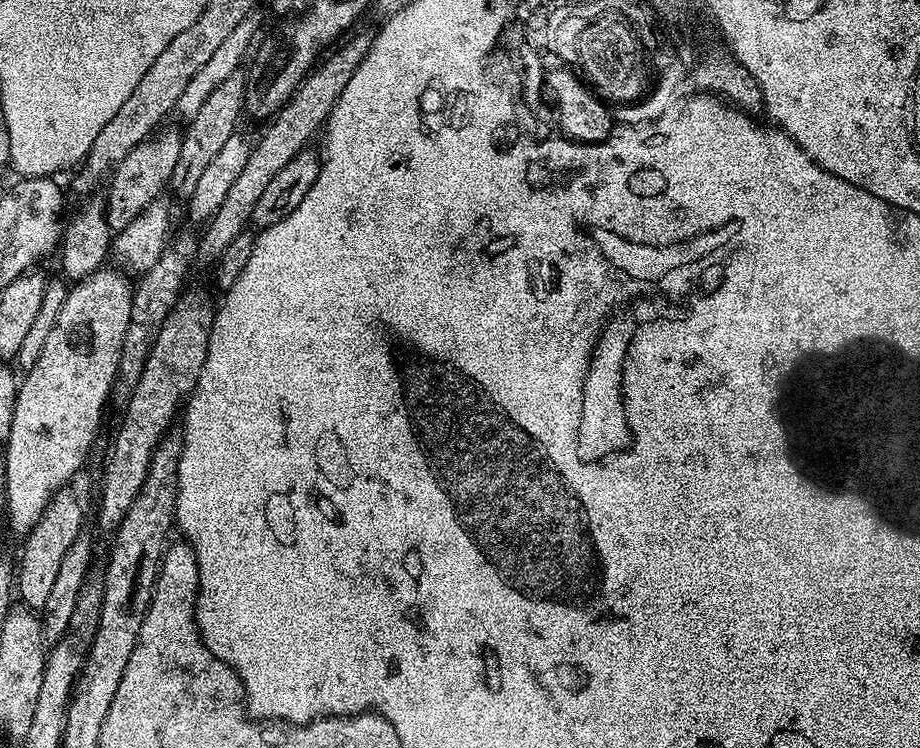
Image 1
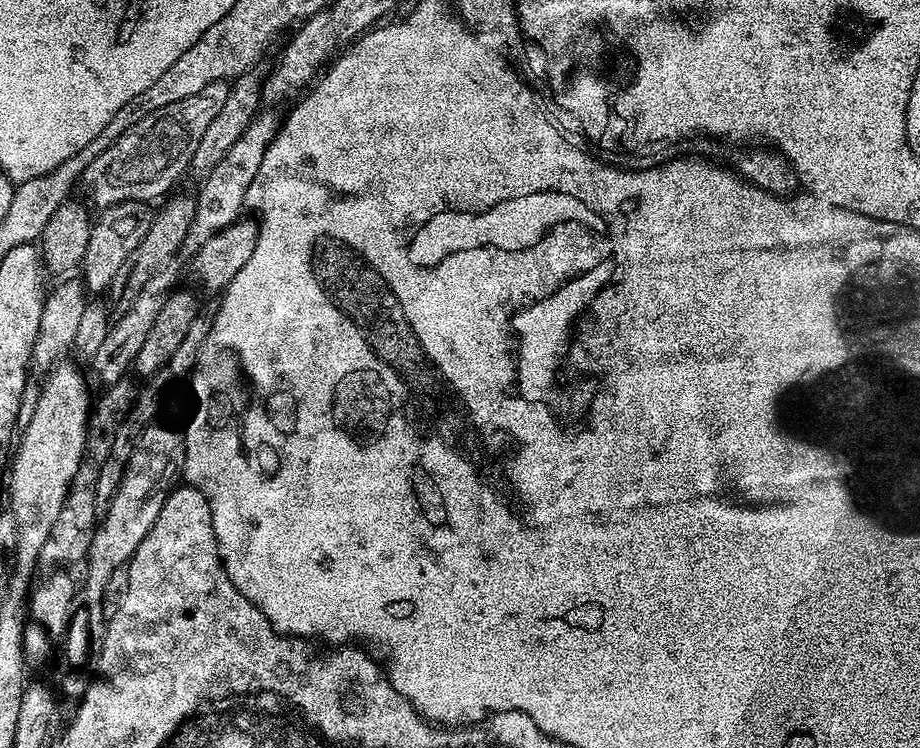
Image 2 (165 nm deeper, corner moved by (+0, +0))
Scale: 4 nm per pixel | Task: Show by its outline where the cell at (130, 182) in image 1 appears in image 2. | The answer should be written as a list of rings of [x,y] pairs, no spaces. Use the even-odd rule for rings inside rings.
[[[127,200],[103,209],[92,222],[90,242],[86,242],[86,254],[82,265],[82,283],[89,293],[107,293],[114,282],[114,274],[122,267],[122,262],[130,258],[130,253],[138,247],[138,242],[146,238],[146,230],[150,230],[154,208],[151,203],[142,200]]]

